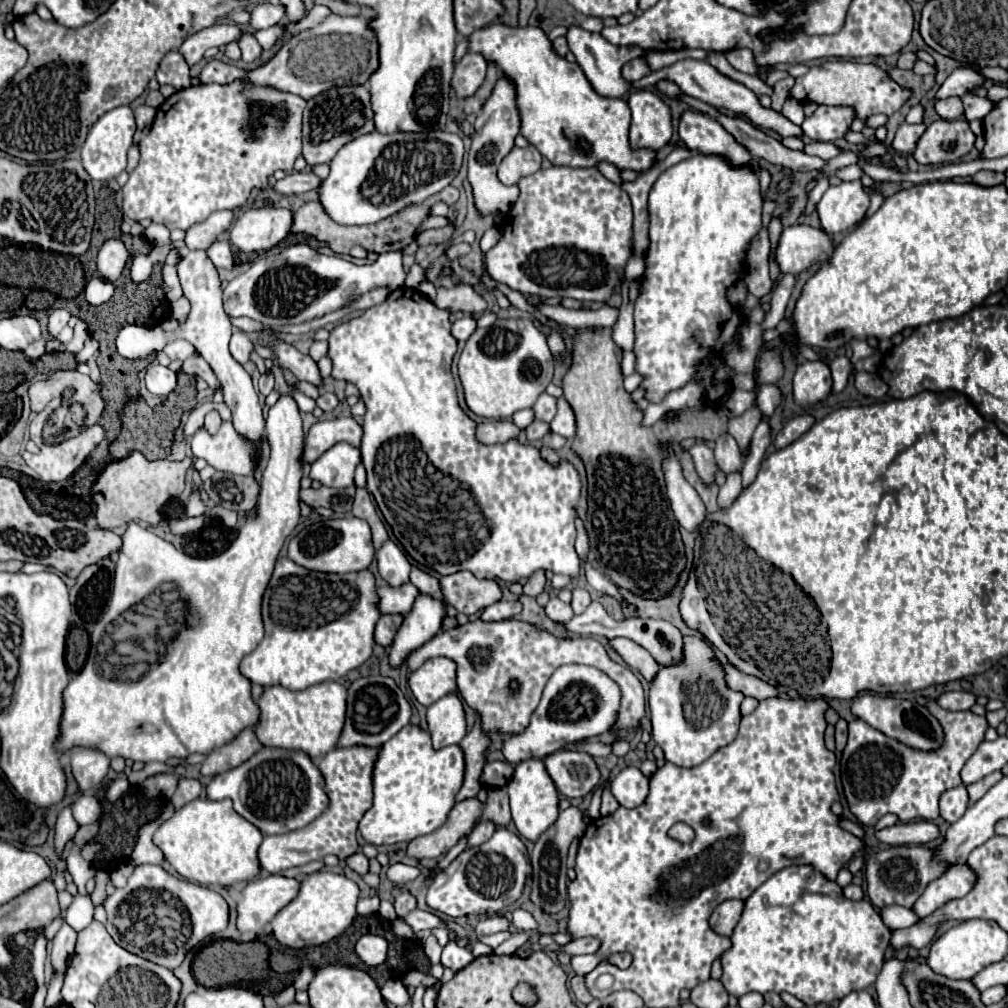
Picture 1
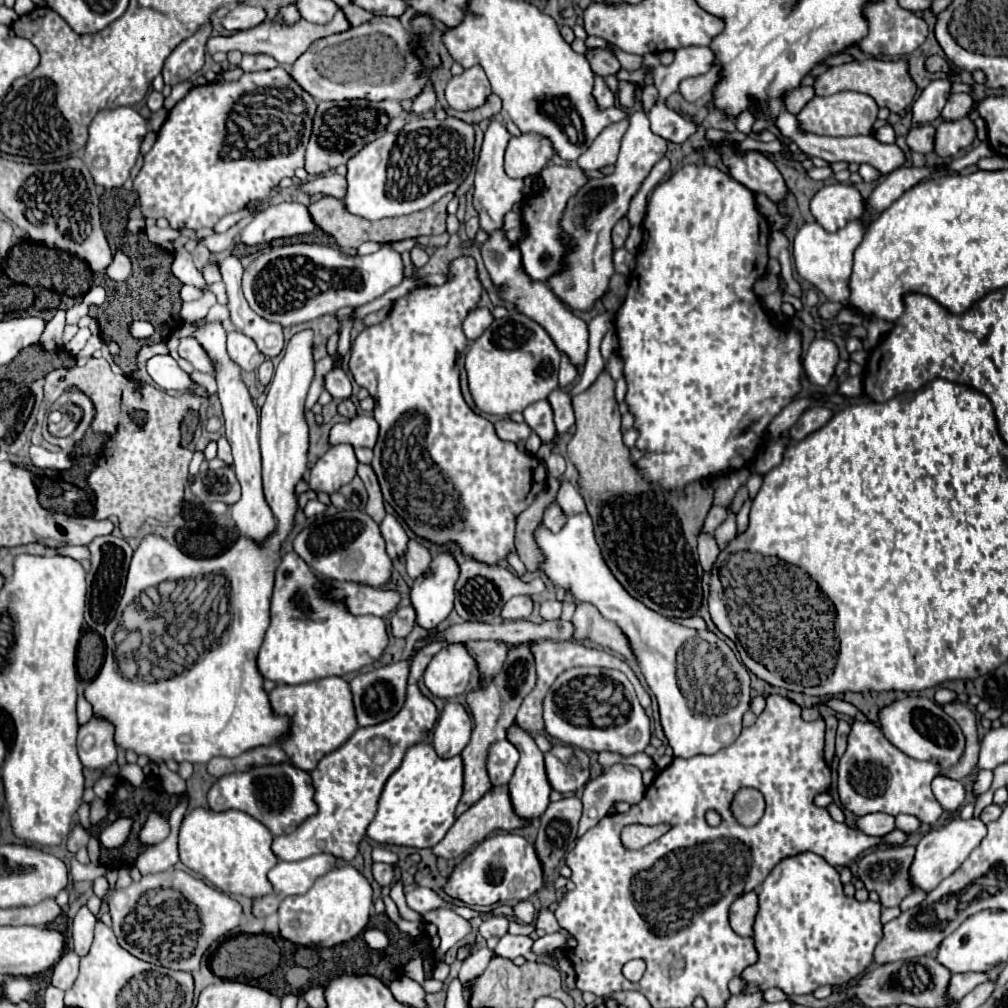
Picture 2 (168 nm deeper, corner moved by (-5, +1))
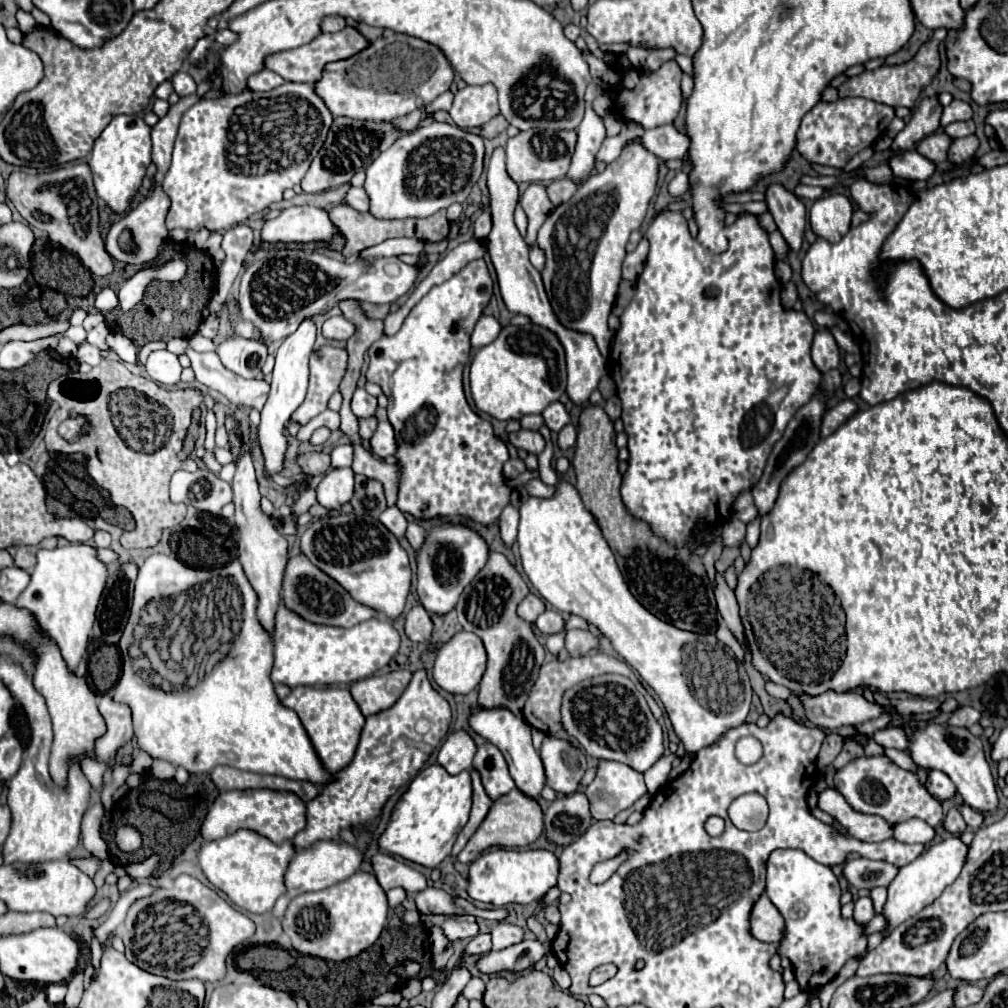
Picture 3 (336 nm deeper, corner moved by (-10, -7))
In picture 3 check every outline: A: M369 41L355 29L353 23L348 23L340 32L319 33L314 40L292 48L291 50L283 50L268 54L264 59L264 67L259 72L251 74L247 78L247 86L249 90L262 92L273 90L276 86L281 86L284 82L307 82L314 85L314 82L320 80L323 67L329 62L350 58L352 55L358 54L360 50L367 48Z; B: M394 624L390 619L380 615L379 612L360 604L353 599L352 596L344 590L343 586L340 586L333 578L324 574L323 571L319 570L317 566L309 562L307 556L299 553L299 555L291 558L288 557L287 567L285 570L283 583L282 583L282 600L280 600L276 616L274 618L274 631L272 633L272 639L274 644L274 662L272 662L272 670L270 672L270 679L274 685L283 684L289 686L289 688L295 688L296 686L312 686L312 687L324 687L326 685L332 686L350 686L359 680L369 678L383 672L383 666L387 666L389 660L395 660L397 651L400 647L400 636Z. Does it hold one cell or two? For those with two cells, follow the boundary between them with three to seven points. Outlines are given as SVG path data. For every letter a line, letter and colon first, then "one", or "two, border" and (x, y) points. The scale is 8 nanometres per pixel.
A: two, border (264, 67), (275, 71), (286, 80)
B: two, border (282, 600), (290, 609), (310, 621), (341, 627), (351, 627), (361, 621), (380, 616)

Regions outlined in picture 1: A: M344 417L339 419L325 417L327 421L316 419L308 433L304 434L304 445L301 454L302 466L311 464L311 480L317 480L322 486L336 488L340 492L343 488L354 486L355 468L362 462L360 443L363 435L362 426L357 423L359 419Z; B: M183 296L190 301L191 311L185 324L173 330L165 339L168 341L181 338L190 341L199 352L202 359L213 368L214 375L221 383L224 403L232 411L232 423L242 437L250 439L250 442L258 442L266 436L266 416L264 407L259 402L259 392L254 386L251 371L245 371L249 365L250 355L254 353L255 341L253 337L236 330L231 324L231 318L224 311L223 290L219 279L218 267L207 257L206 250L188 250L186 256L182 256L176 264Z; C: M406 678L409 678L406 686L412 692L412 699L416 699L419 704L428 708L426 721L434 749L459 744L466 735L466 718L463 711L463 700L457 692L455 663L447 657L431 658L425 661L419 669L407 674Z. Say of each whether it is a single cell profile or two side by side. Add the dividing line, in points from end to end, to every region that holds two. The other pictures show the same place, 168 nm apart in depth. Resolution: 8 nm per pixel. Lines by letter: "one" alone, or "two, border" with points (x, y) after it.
A: two, border (359, 448), (345, 441), (337, 442), (311, 464)
B: two, border (235, 329), (231, 333), (228, 349), (244, 366)
C: two, border (456, 691), (444, 694), (427, 707)

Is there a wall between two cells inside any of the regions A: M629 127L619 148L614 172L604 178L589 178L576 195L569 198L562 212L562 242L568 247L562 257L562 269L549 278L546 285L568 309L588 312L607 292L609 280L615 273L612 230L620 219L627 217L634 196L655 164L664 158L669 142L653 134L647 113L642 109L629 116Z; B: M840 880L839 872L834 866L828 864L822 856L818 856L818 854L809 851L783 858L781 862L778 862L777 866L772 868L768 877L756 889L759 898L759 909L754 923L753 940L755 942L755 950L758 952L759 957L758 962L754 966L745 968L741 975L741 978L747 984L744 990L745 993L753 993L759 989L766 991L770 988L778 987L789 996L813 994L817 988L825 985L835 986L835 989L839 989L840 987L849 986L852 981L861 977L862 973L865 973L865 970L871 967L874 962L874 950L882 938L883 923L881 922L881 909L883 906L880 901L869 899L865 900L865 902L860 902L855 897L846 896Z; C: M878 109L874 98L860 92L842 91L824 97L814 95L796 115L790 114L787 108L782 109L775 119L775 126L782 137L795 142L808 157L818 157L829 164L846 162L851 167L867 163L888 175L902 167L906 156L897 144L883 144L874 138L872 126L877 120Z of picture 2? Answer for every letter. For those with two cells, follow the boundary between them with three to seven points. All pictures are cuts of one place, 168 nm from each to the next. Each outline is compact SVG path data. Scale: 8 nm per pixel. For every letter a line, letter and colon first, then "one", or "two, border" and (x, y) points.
A: one
B: one
C: two, border (795, 115), (798, 128), (803, 132), (816, 133), (822, 136), (871, 134)

